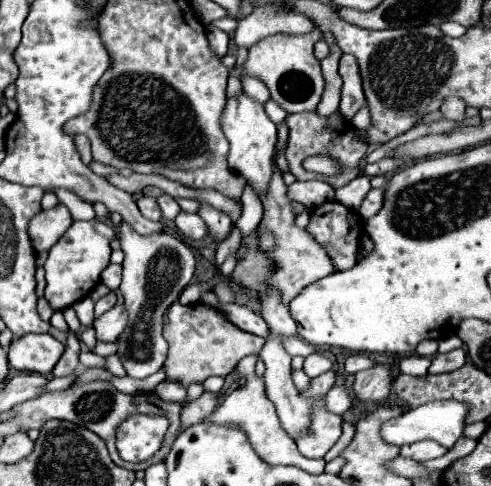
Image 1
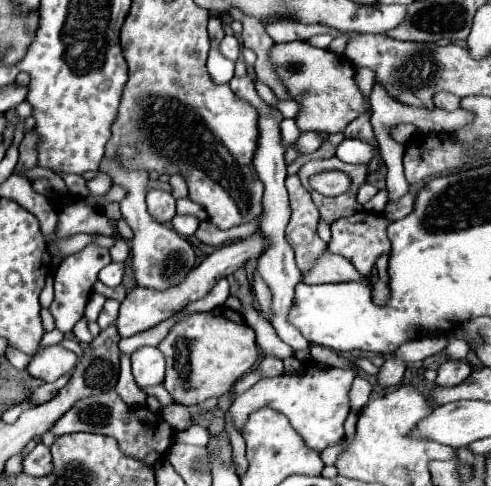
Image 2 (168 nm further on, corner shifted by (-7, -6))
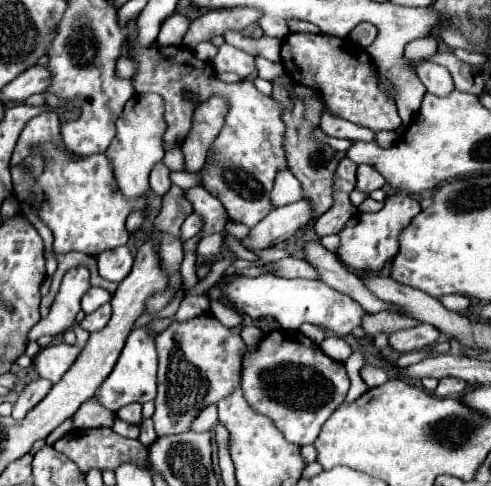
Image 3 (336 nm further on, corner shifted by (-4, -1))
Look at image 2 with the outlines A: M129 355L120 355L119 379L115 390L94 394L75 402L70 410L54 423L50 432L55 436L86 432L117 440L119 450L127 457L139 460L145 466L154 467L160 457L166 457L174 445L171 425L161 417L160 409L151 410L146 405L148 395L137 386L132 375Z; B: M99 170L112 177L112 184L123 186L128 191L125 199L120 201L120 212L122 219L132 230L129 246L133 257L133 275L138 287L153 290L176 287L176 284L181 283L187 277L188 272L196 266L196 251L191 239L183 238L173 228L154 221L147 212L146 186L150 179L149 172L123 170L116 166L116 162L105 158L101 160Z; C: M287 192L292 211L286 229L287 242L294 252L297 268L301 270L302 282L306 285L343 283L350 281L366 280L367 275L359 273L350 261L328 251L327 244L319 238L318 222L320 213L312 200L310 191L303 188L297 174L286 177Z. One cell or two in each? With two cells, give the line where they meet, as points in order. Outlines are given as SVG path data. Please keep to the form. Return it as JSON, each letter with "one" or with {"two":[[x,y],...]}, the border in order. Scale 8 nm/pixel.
{"A":{"two":[[114,391],[129,406],[145,404]]},"B":"one","C":{"two":[[327,249],[314,263],[302,274]]}}

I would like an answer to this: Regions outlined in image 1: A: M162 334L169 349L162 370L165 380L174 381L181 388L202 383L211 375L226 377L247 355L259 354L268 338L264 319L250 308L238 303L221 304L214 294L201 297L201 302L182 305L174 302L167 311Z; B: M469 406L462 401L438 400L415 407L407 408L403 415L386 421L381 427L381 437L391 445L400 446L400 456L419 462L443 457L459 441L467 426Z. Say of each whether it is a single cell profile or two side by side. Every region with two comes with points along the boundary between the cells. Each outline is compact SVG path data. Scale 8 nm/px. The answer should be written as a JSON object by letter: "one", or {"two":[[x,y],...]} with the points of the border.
{"A":{"two":[[201,302],[217,308],[233,324],[248,332],[258,334],[264,339]]},"B":{"two":[[400,446],[428,438],[439,442],[448,449]]}}

